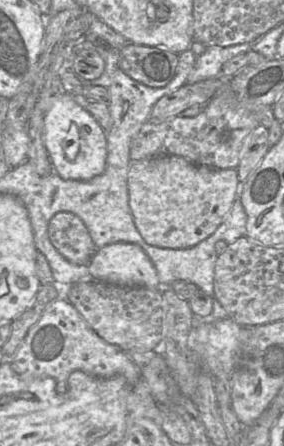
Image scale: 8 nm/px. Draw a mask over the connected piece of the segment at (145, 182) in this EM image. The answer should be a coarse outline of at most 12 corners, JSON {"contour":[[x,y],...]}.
{"contour":[[131,160],[147,244],[192,247],[239,198],[236,169]]}

